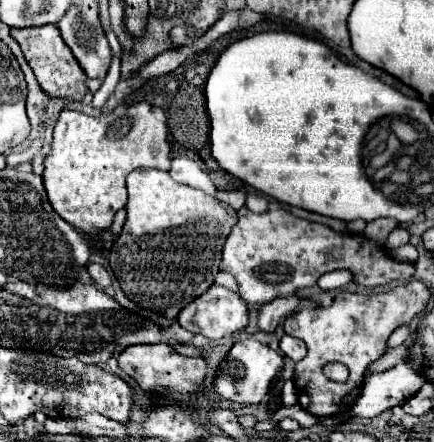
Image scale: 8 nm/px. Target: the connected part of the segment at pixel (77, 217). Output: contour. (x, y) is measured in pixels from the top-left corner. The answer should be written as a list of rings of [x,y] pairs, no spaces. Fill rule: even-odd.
[[[146,102],[124,106],[92,118],[74,110],[62,110],[52,150],[46,156],[44,188],[52,208],[74,228],[98,240],[98,232],[112,226],[114,214],[126,206],[126,176],[136,168],[170,170],[166,114]]]

